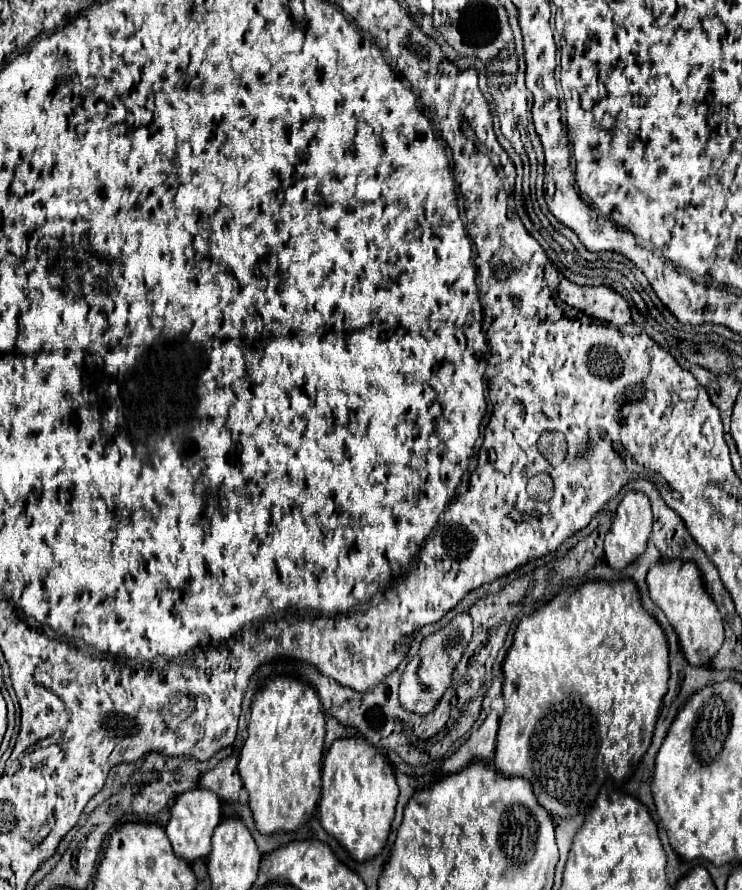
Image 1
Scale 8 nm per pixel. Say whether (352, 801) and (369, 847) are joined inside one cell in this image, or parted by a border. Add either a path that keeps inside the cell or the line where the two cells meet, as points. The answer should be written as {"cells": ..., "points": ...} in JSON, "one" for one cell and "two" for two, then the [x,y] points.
{"cells":"one","points":[[369,804]]}

